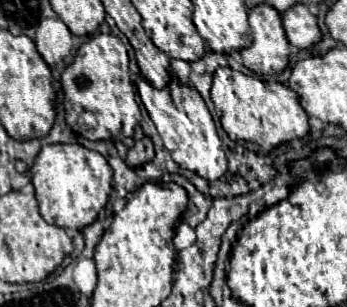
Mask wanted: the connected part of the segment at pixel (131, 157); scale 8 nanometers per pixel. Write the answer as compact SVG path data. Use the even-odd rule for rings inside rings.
M142 137L134 143L134 147L126 155L126 165L128 167L142 167L144 163L154 159L154 147L150 137Z

